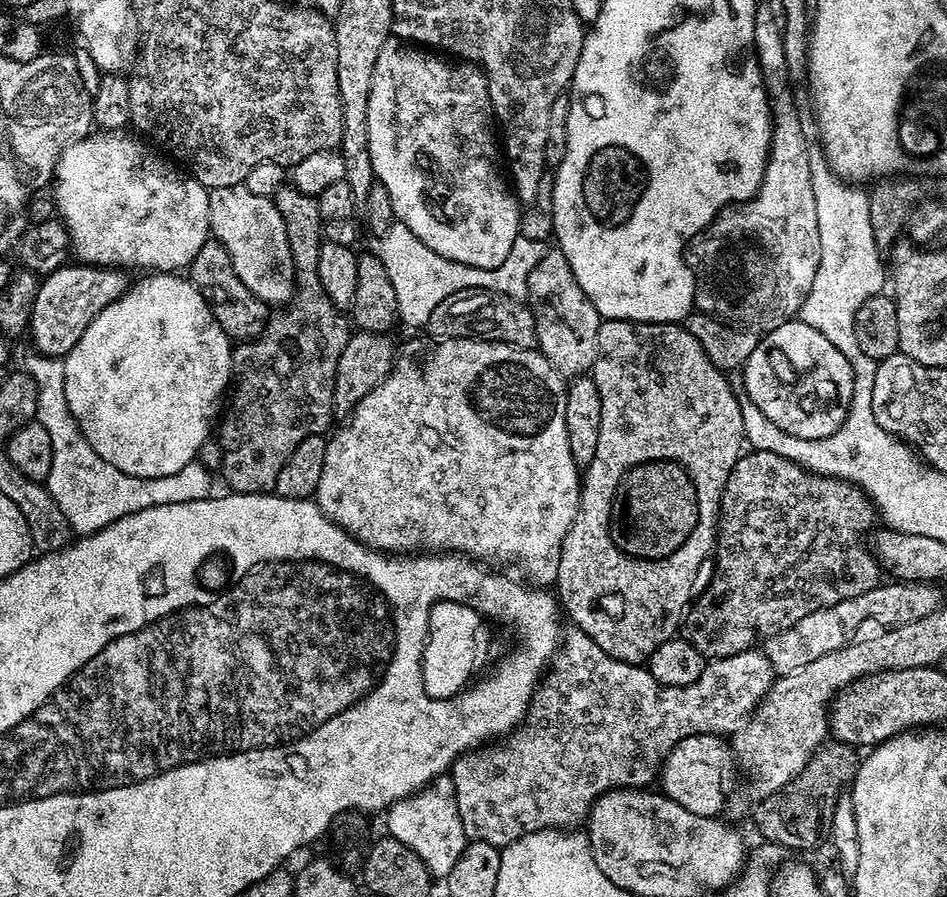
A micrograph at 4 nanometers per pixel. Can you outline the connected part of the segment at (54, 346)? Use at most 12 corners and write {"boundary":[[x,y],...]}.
{"boundary":[[63,266],[45,275],[30,337],[63,358],[130,287],[125,273]]}

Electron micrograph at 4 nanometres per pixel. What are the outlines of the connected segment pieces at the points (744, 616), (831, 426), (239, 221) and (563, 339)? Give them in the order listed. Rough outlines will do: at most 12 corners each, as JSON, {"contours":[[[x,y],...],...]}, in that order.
{"contours":[[[745,451],[683,639],[738,655],[881,583],[856,485]],[[797,318],[763,333],[742,390],[782,430],[834,434],[856,374]],[[211,189],[208,226],[268,306],[292,297],[273,197]],[[566,254],[530,272],[535,343],[565,378],[600,355],[598,310]]]}

